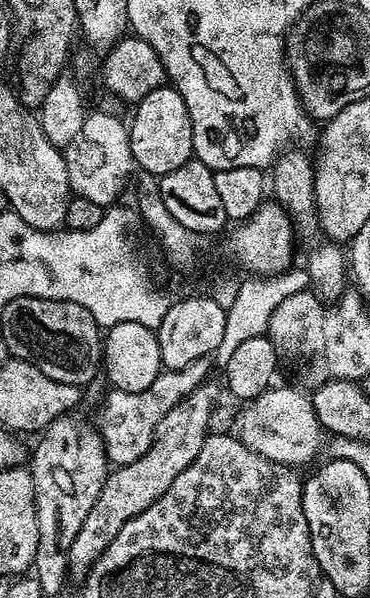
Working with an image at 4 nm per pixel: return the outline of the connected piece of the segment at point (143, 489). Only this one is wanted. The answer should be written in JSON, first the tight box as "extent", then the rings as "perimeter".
{"extent":[69,383,217,581],"perimeter":[[[201,383],[167,412],[163,422],[159,422],[157,437],[143,458],[135,458],[135,462],[122,464],[110,471],[103,490],[99,490],[99,498],[95,498],[95,506],[91,506],[91,514],[87,514],[79,534],[75,534],[75,542],[71,542],[69,576],[72,579],[84,581],[99,554],[111,546],[111,538],[127,526],[132,516],[138,516],[151,506],[151,502],[167,494],[167,486],[171,486],[171,482],[175,482],[175,478],[179,478],[179,474],[187,470],[195,458],[199,458],[199,450],[203,450],[203,442],[211,434],[209,419],[215,407],[213,399],[217,396],[217,388],[211,383]]]}

